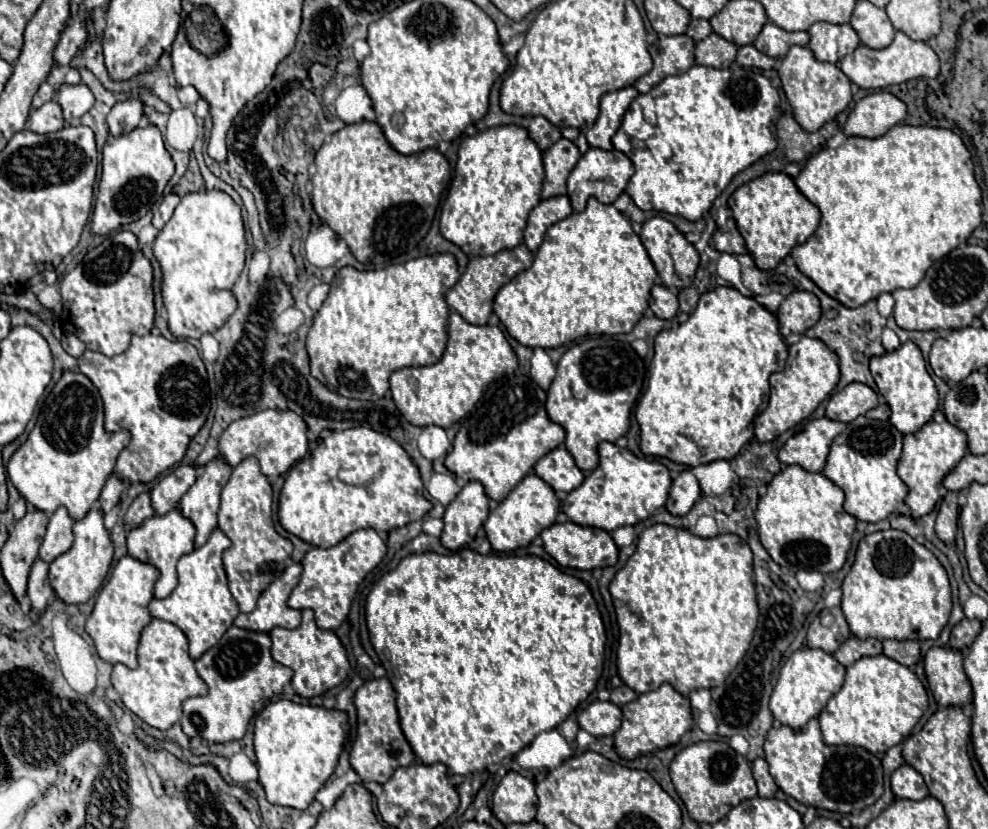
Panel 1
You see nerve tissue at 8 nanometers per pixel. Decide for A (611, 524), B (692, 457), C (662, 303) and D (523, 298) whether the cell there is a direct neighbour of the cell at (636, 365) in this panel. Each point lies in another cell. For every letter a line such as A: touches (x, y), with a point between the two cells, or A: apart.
A: touches (598, 454)
B: touches (638, 398)
C: apart
D: touches (599, 335)

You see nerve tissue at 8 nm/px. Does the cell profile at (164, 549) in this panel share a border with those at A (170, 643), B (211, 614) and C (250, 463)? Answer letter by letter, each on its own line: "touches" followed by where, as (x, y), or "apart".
A: apart
B: touches (177, 575)
C: apart

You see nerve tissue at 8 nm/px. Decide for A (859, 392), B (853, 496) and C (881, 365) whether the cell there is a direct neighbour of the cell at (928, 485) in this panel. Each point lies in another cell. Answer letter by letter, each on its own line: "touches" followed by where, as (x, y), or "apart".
A: apart
B: touches (898, 474)
C: touches (918, 428)

